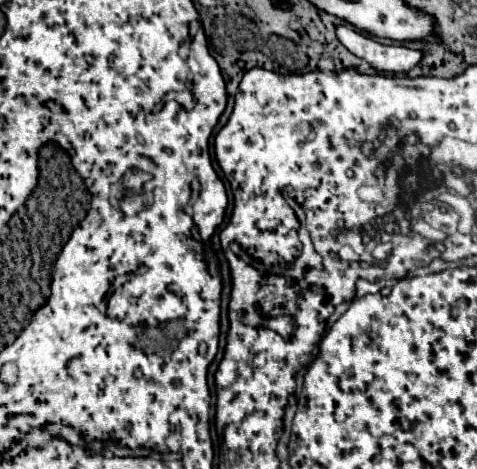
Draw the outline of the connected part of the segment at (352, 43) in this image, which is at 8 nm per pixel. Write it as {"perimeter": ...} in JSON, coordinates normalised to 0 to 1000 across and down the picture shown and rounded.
{"perimeter":[[[725,53],[704,58],[704,75],[725,104],[776,134],[788,151],[855,156],[881,130],[881,109],[847,96],[801,96],[746,62],[730,62]]]}

